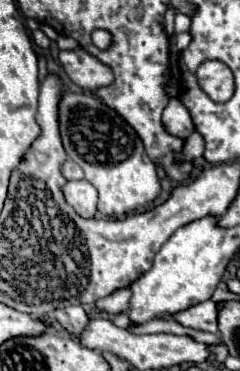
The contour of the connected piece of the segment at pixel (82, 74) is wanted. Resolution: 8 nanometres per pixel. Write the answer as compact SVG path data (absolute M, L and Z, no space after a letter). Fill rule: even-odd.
M81 46L75 50L59 52L59 60L61 60L67 76L85 90L97 90L97 88L113 82L111 68L105 66L103 62L99 62L93 54L89 54Z

